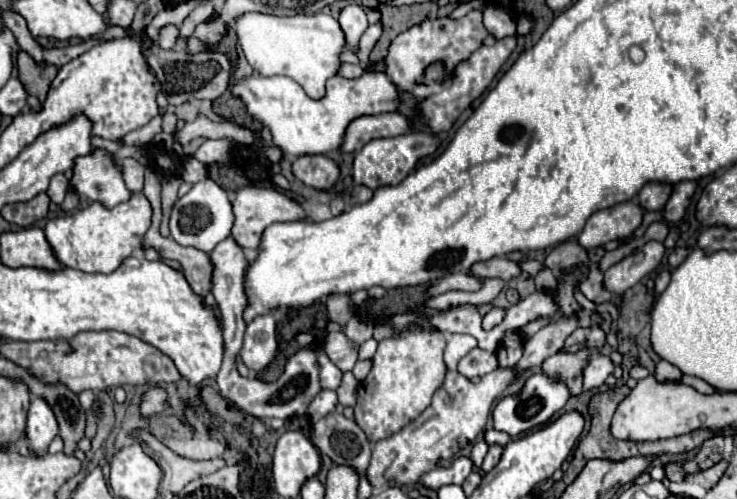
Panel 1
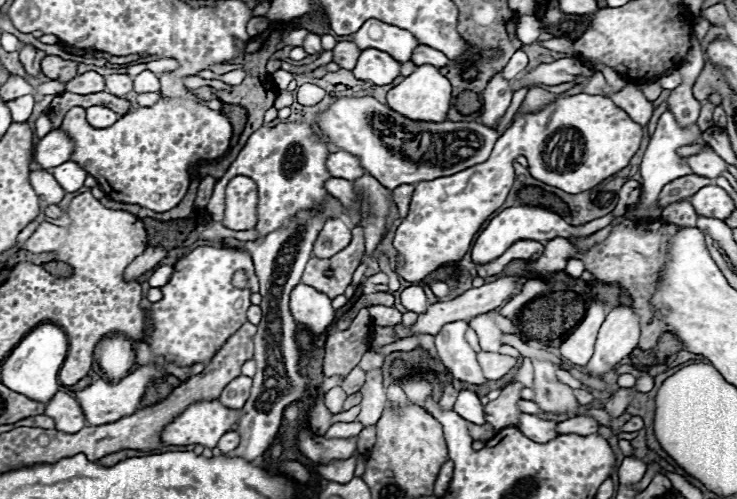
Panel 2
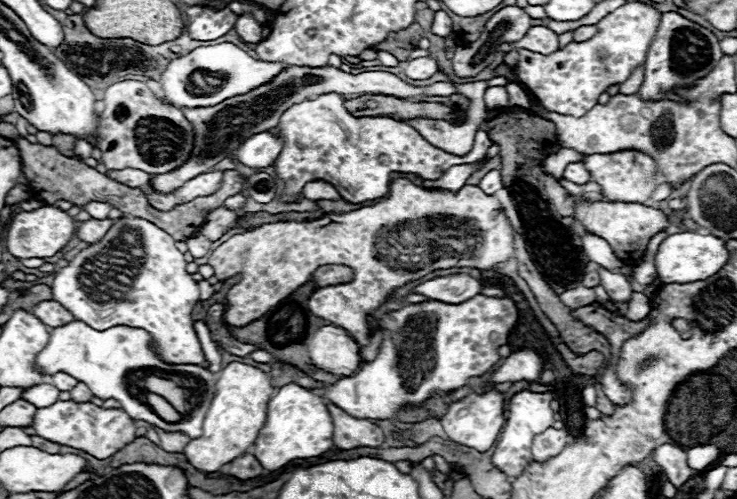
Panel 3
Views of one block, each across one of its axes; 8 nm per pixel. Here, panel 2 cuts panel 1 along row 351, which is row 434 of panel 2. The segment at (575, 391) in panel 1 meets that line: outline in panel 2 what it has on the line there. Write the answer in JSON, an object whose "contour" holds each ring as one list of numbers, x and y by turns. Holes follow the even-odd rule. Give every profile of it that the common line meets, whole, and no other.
{"contour":[[576,416,570,420,564,420,558,424,558,434,596,434,600,430,600,424,592,416]]}

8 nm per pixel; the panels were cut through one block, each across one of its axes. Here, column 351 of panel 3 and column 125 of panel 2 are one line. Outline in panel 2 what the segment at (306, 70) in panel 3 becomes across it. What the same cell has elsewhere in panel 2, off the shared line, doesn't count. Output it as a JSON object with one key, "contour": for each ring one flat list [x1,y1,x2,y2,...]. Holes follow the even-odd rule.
{"contour":[[110,74,104,78,106,82,106,92,114,96,124,96,132,90,132,76,128,74]]}

